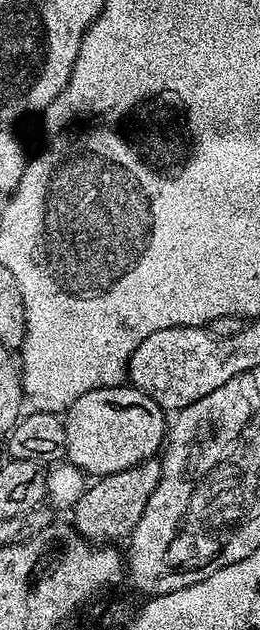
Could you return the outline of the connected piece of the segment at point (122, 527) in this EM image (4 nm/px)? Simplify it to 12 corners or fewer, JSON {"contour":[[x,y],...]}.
{"contour":[[162,461],[104,474],[84,489],[73,525],[92,544],[130,539]]}

